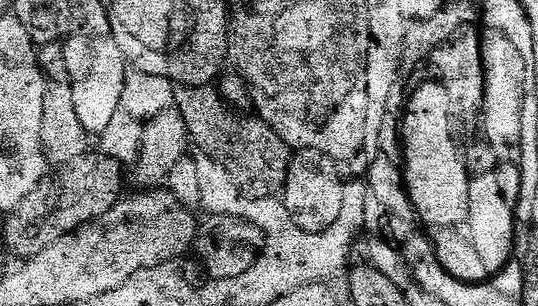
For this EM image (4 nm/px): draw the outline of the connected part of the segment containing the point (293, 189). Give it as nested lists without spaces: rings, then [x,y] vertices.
[[[300,141],[291,147],[291,151],[287,151],[281,163],[279,199],[287,211],[291,211],[299,227],[319,231],[323,227],[331,227],[331,223],[339,219],[345,206],[345,179],[338,154],[314,141]]]

